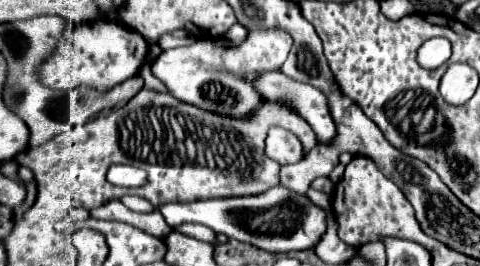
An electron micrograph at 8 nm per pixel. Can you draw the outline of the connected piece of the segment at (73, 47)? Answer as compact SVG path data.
M96 20L90 24L76 24L68 32L66 40L60 42L56 56L40 64L38 76L44 86L56 88L56 90L92 86L104 92L138 74L146 52L148 52L146 40L128 26L122 26L116 22L102 22L102 20Z

